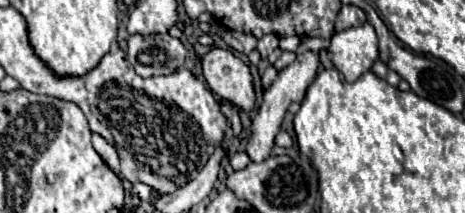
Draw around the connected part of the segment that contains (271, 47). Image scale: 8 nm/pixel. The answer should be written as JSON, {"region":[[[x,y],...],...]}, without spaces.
{"region":[[[264,35],[258,40],[257,50],[262,59],[267,59],[268,55],[279,47],[279,37],[277,35]]]}

